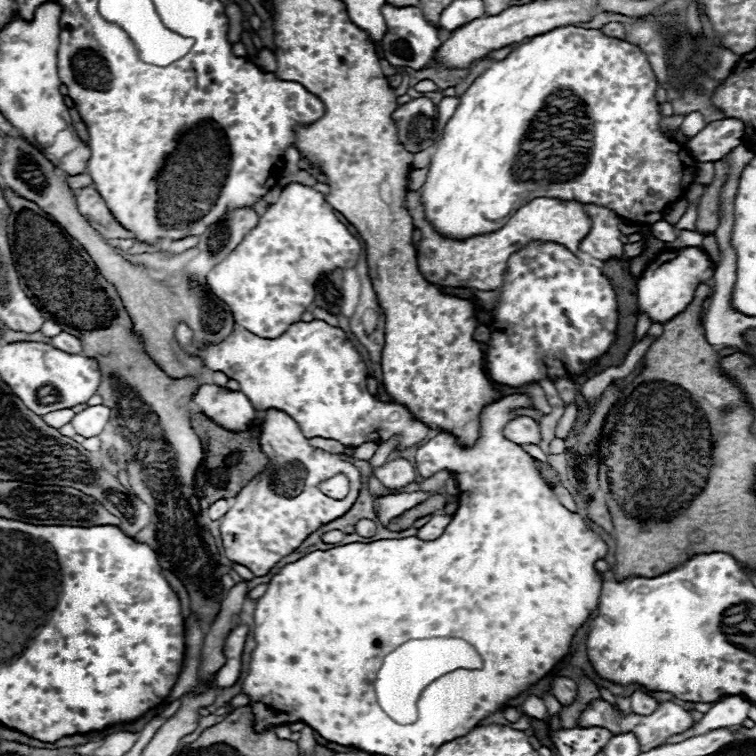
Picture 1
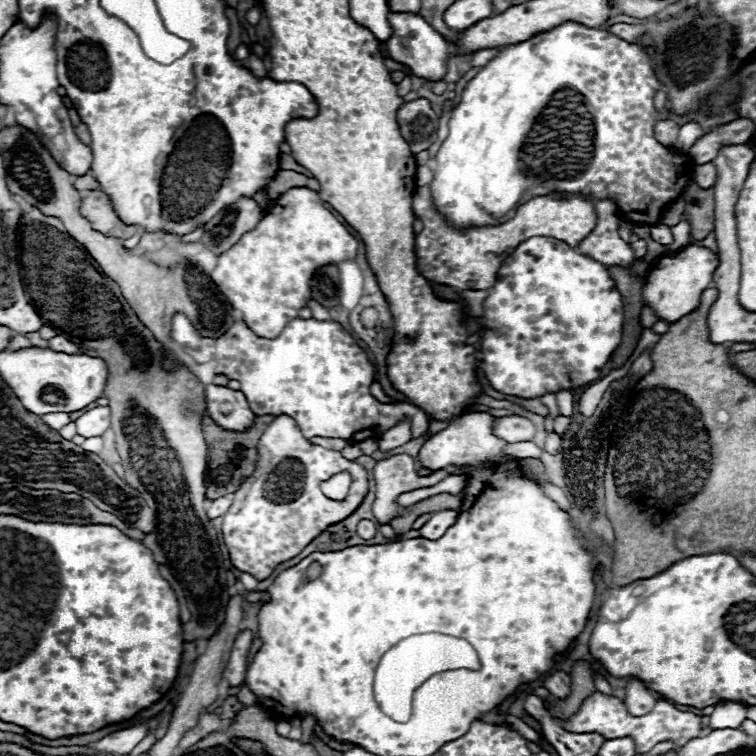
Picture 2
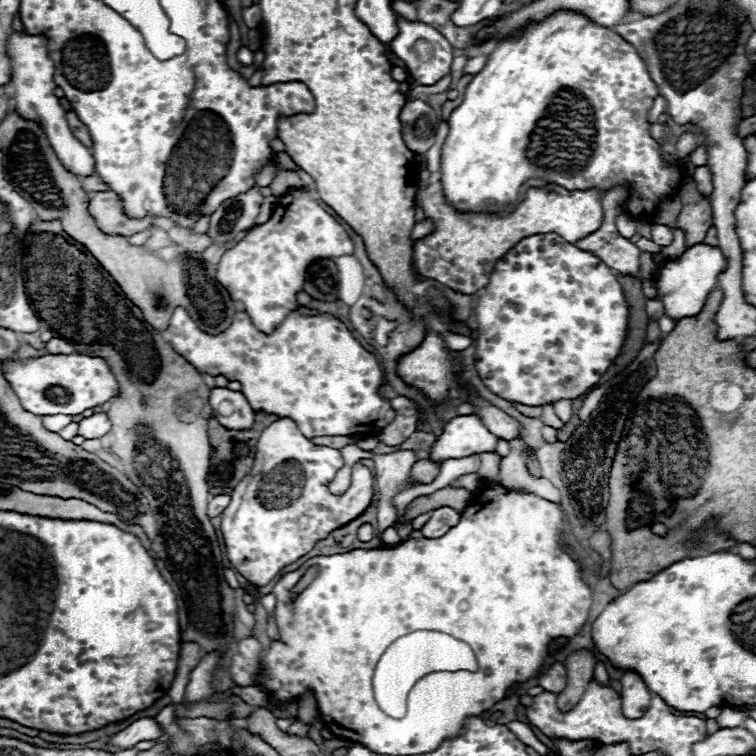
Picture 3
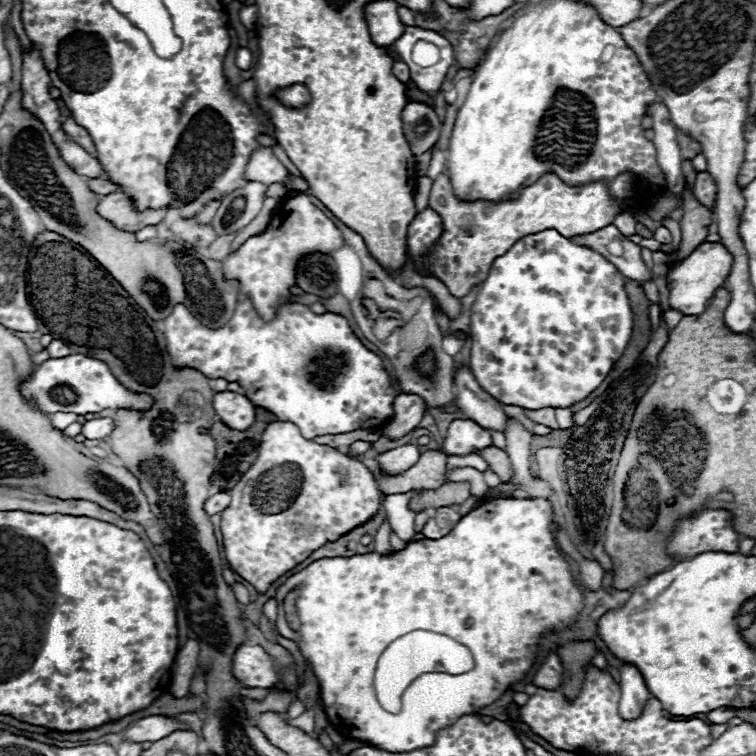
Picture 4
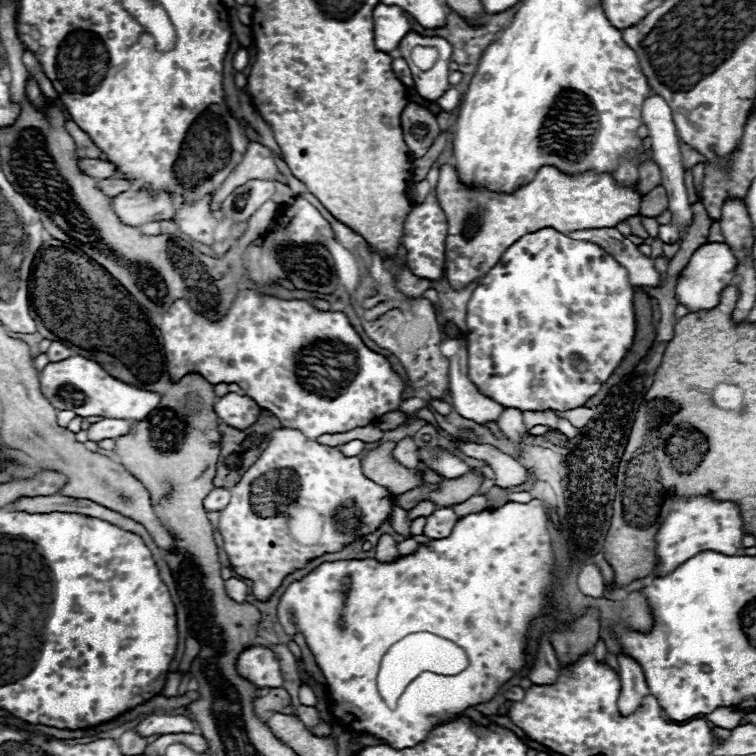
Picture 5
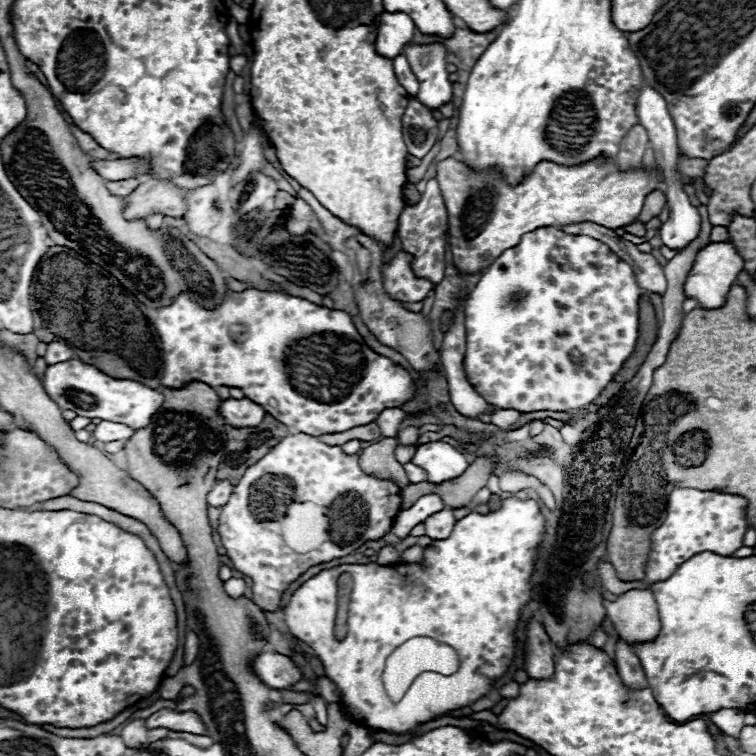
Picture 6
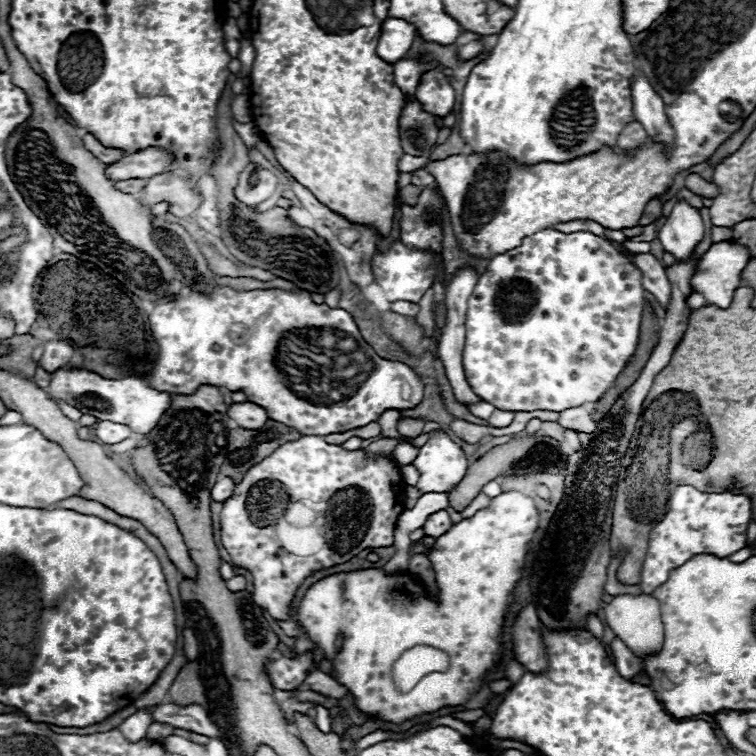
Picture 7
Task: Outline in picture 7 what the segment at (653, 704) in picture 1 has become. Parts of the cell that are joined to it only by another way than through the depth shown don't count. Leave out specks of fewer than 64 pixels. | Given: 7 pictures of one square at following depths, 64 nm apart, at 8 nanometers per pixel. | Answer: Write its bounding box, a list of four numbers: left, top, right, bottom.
[612,638,642,680]

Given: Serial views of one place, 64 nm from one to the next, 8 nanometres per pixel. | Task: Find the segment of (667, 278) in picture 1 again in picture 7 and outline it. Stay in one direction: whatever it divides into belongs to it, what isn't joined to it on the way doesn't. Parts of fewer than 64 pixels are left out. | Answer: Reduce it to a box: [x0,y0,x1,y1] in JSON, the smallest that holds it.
[690,240,748,308]

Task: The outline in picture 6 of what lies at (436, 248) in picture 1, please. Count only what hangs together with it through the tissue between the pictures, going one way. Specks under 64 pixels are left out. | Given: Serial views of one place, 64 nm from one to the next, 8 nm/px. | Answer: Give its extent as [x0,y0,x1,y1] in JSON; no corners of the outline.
[436,158,662,276]

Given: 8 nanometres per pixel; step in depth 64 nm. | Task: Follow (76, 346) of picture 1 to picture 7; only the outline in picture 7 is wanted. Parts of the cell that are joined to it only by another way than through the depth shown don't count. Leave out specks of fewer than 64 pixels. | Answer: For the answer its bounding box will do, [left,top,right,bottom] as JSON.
[40,340,74,372]

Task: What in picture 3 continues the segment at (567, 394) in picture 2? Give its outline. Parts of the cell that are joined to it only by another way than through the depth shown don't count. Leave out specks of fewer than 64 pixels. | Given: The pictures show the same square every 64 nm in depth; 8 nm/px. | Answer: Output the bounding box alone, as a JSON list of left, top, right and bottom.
[554,400,572,422]

